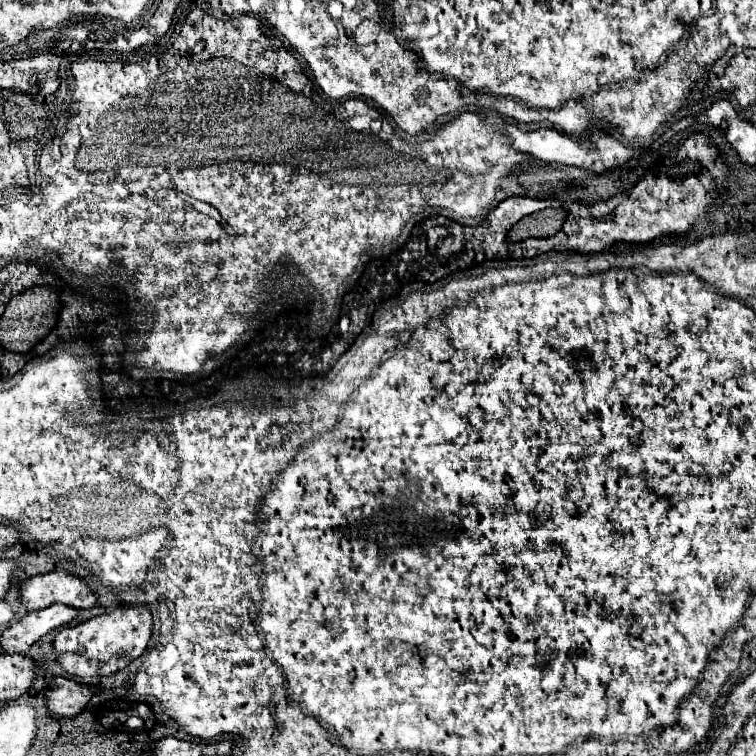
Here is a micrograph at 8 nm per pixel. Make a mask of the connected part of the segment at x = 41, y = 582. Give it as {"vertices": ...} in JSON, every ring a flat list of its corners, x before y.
{"vertices":[[52,571,44,575,28,577,20,583,20,597,26,611,44,609,54,603,64,603,74,609,90,609,96,603,96,595,86,581,66,571]]}

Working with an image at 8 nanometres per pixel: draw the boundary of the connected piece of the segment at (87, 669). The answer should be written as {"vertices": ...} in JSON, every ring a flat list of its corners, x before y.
{"vertices":[[140,605,118,607,110,613,96,615,74,627,58,631,52,645,56,661,68,675,98,677,98,675,112,675,118,669,124,669,134,659,138,659,146,651,150,635,152,635,152,613,146,607]]}

